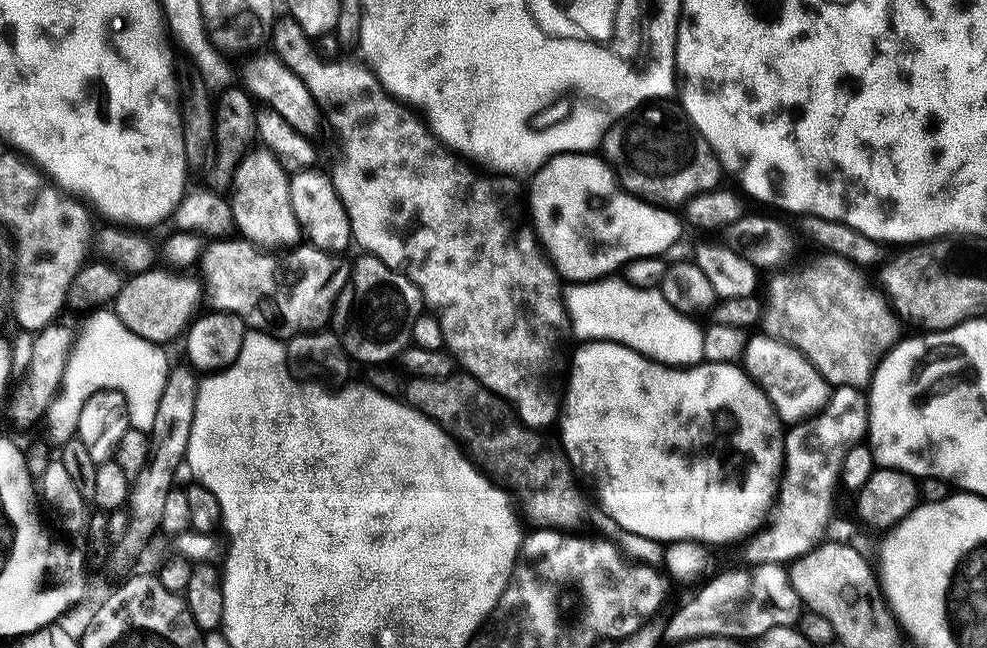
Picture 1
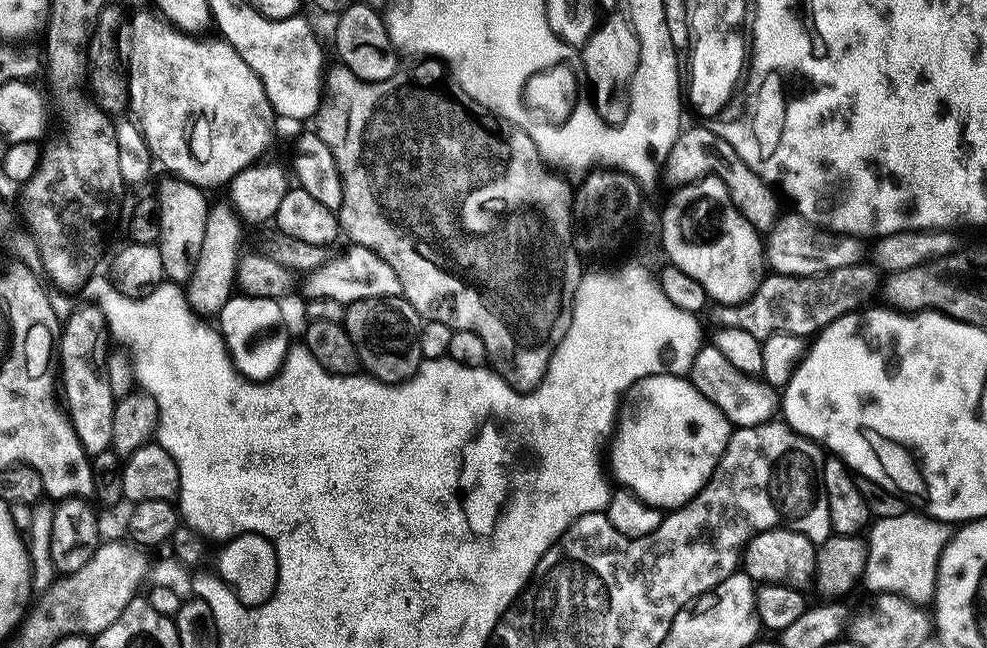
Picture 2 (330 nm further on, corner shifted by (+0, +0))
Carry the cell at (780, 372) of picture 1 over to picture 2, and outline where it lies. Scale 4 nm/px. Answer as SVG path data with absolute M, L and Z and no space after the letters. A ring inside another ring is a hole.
M700 347L692 363L690 379L695 388L703 396L710 398L710 402L714 402L714 406L718 406L718 410L722 410L722 414L728 419L729 424L736 428L766 424L775 417L772 416L775 412L777 415L777 389L767 384L763 378L740 372L734 366L730 366L730 362L726 362L726 358L722 358L722 354L716 348Z

